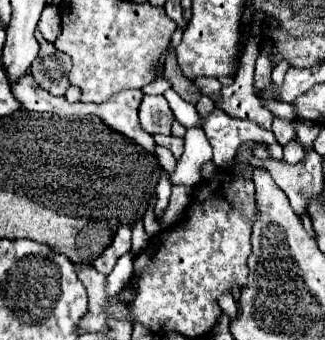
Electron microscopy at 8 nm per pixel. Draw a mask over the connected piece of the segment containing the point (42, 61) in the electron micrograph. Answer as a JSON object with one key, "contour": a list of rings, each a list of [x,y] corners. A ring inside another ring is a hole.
{"contour":[[[40,38],[40,54],[32,66],[32,76],[36,84],[54,96],[64,96],[70,86],[68,82],[70,68],[72,60],[66,54],[58,52],[54,44]]]}

